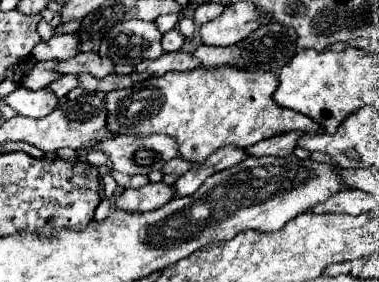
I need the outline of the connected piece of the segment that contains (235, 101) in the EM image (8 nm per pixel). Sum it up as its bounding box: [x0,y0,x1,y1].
[103,68,321,164]

